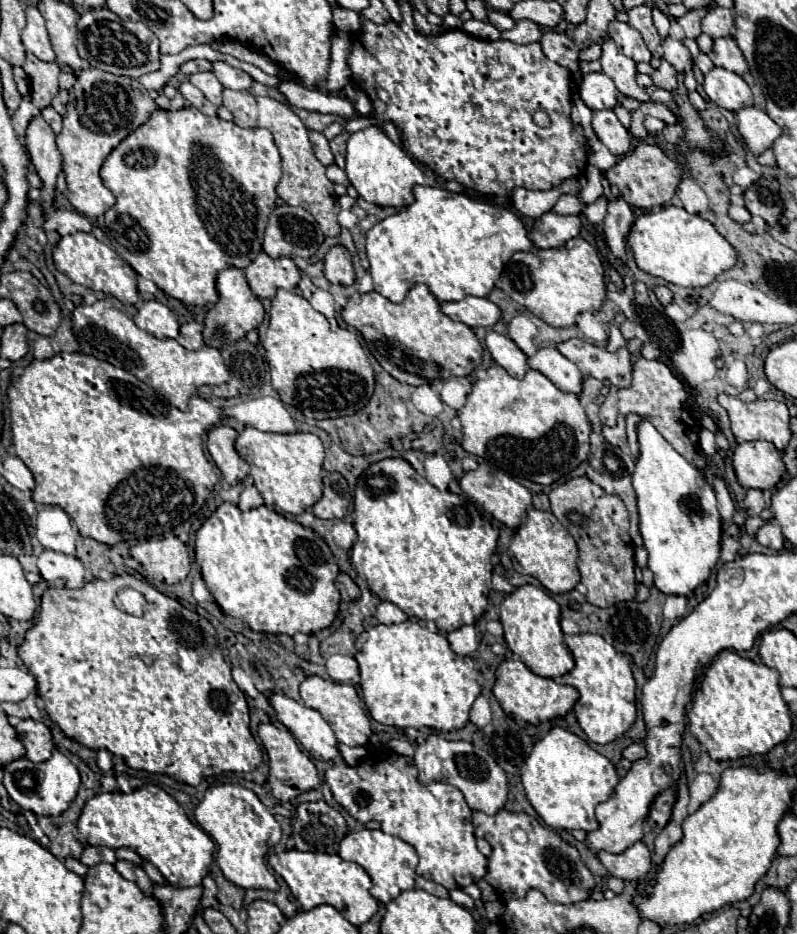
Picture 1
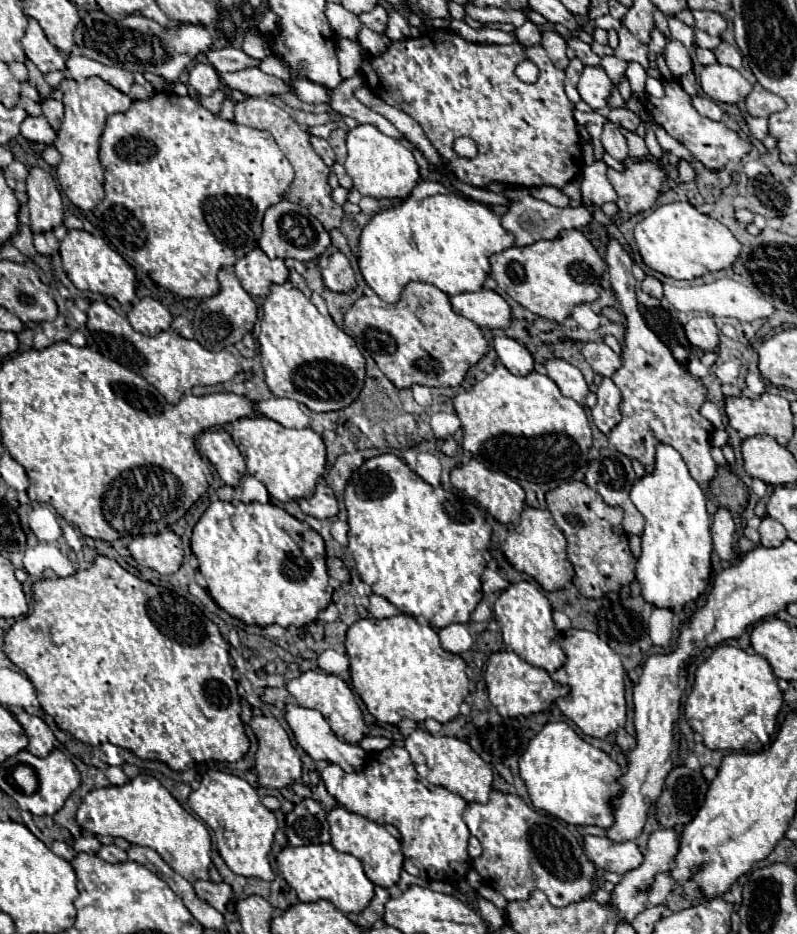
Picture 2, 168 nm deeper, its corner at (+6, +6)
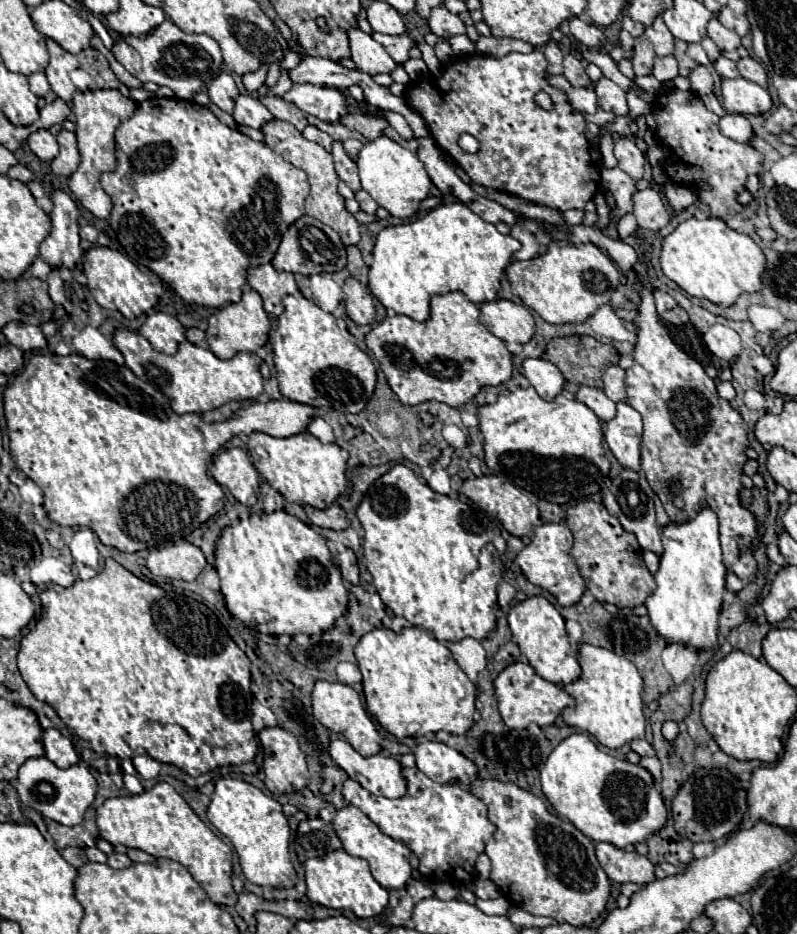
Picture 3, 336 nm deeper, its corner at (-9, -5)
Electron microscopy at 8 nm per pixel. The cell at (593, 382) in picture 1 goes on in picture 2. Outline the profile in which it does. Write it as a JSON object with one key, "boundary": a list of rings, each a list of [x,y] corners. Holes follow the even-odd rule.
{"boundary":[[[571,340],[557,342],[557,344],[553,346],[553,352],[555,352],[557,358],[563,358],[563,360],[571,362],[573,366],[577,366],[577,368],[583,372],[585,382],[587,382],[587,384],[593,384],[593,376],[595,376],[595,372],[591,370],[591,366],[589,366],[589,364],[585,362],[585,358],[581,356],[577,342],[571,342]]]}

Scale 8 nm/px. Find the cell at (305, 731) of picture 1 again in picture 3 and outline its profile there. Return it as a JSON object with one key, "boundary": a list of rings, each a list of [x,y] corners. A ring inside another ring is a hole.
{"boundary":[[[334,739],[330,743],[330,755],[342,767],[350,779],[358,781],[372,795],[380,793],[390,799],[400,799],[406,793],[406,781],[402,765],[394,757],[372,755],[362,757],[348,741]]]}

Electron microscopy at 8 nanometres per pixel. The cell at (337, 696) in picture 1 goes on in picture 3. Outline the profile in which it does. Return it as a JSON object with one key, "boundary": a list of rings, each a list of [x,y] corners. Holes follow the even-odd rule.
{"boundary":[[[316,681],[316,687],[312,691],[312,709],[314,709],[314,717],[330,731],[342,735],[360,755],[364,757],[372,757],[376,753],[382,751],[380,747],[380,735],[370,719],[370,715],[366,713],[366,709],[360,703],[360,695],[342,683],[328,683],[328,681]]]}

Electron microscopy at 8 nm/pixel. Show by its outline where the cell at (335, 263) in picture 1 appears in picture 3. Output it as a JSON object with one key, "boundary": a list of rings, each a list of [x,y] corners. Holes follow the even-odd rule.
{"boundary":[[[348,277],[344,283],[344,291],[348,295],[348,299],[346,299],[348,317],[358,325],[374,323],[376,311],[374,311],[374,303],[372,303],[368,287],[358,283],[354,277]]]}

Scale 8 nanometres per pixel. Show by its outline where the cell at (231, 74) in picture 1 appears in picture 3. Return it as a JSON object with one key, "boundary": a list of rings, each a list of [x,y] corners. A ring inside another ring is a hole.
{"boundary":[[[310,83],[294,85],[284,95],[284,99],[328,123],[338,123],[348,113],[348,101],[344,93],[332,87],[320,87]]]}

